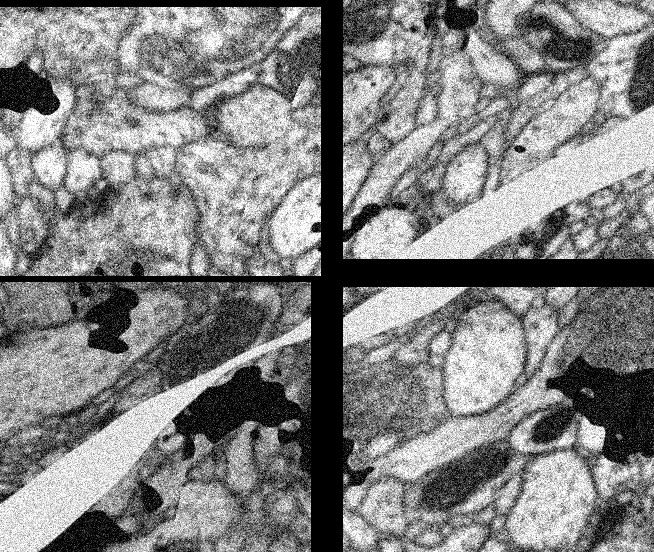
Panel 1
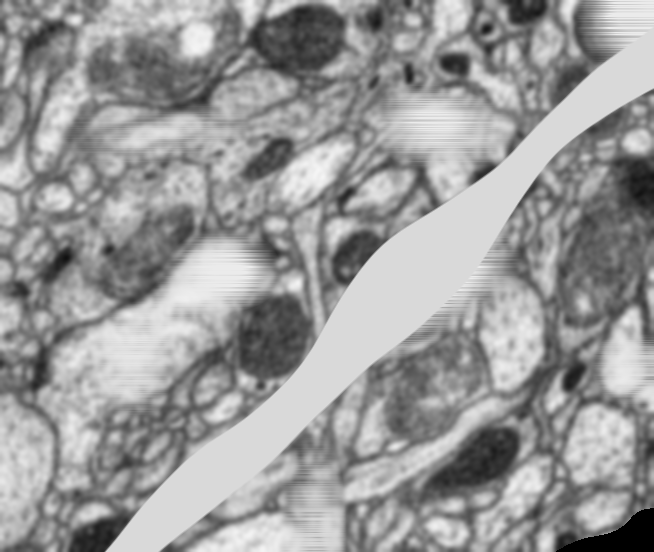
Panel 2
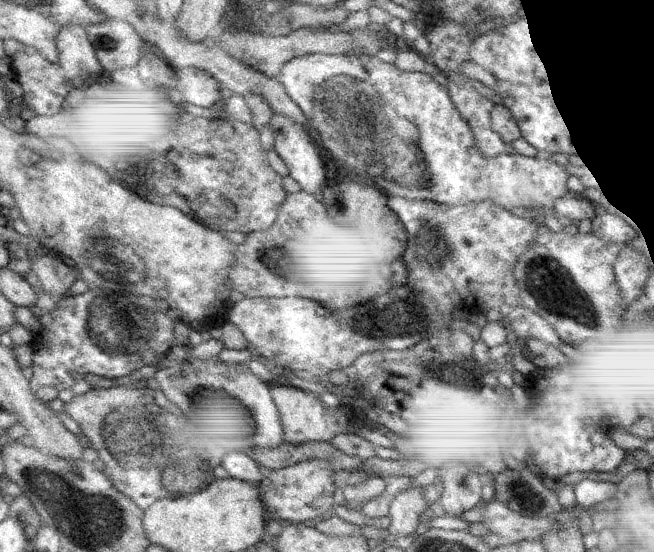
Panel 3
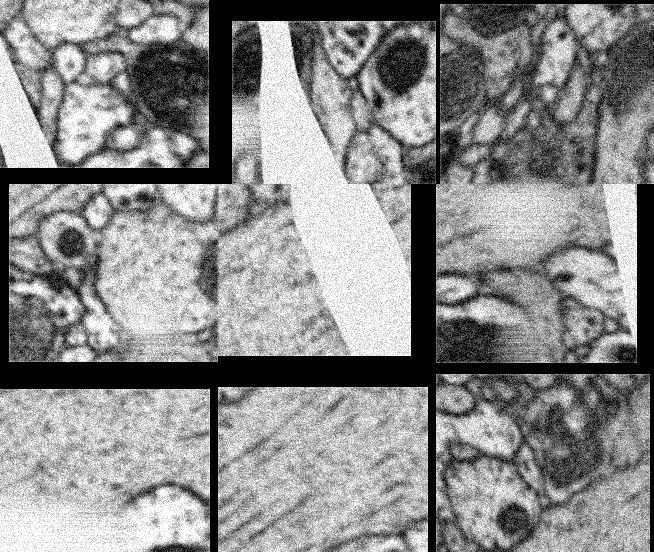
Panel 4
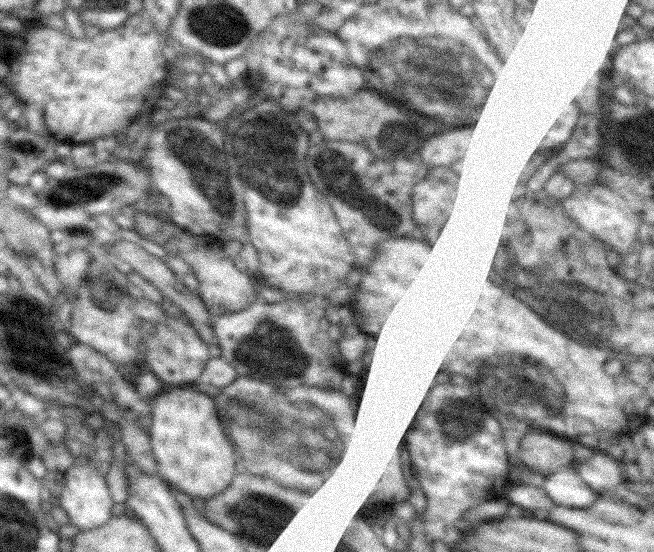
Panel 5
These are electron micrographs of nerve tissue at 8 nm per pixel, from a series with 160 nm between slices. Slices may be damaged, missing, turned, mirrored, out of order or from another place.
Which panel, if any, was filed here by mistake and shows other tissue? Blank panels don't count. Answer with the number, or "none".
4

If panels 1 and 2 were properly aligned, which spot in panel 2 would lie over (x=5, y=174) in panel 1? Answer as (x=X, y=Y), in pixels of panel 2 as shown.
(x=20, y=212)

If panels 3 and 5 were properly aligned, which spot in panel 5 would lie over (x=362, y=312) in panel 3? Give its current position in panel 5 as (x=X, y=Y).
(x=289, y=186)

